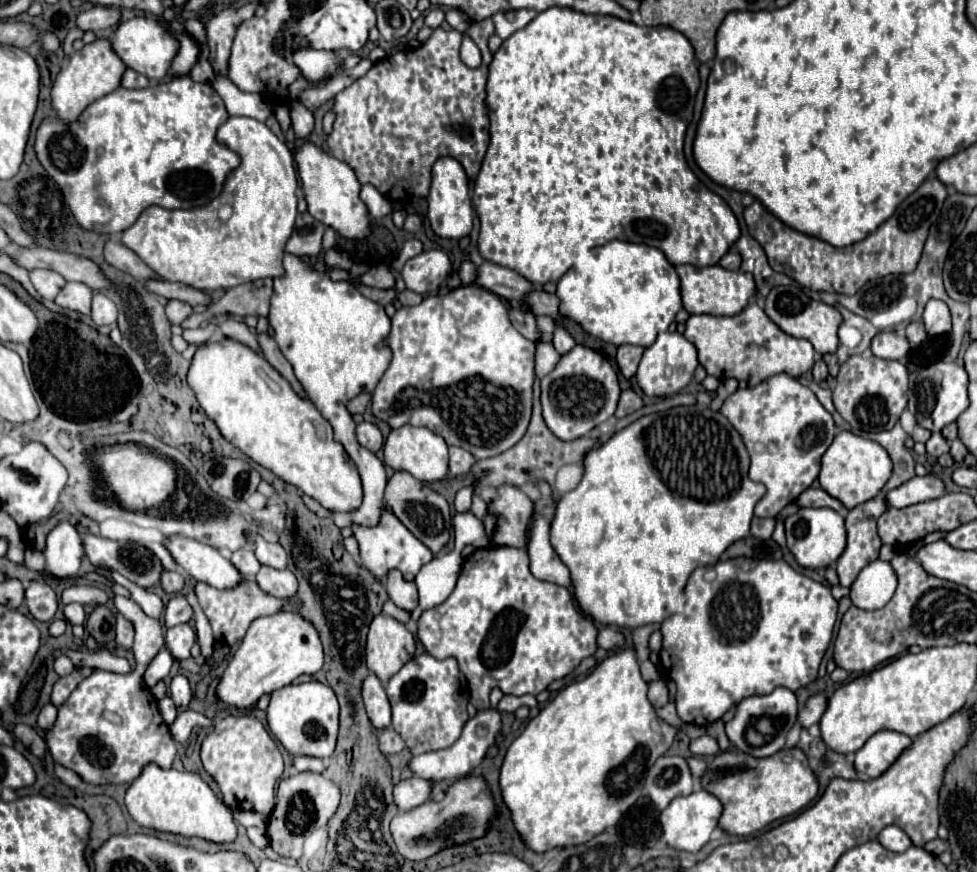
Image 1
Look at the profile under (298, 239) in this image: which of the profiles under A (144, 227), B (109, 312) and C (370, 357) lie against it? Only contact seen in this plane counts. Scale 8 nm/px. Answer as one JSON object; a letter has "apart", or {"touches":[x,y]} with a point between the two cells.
{"A":{"touches":[291,233]},"B":"apart","C":{"touches":[299,256]}}

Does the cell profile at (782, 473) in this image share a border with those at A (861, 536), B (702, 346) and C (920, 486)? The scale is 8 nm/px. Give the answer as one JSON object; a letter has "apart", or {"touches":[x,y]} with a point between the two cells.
{"A":"apart","B":{"touches":[770,377]},"C":"apart"}

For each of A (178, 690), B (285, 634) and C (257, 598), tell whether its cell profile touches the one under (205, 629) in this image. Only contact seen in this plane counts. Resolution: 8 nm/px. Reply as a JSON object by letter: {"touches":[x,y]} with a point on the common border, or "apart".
{"A":"apart","B":"apart","C":{"touches":[204,614]}}

